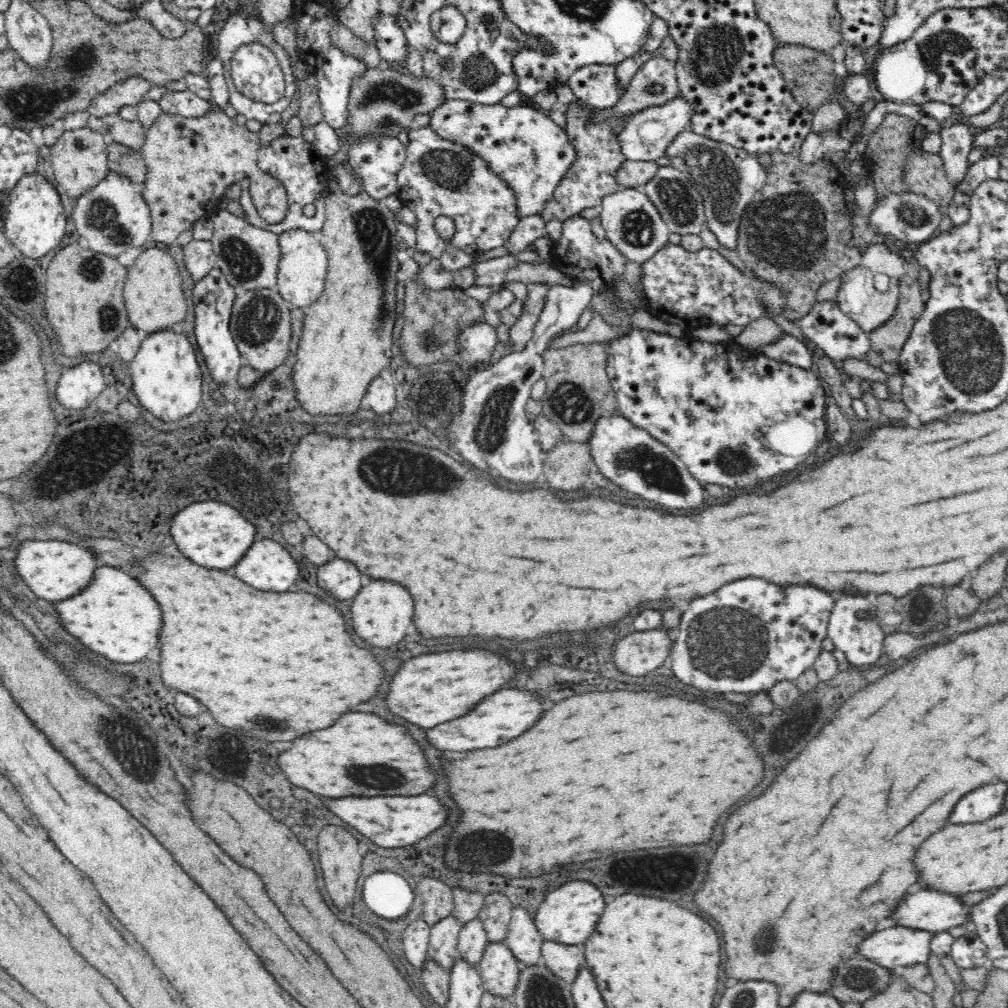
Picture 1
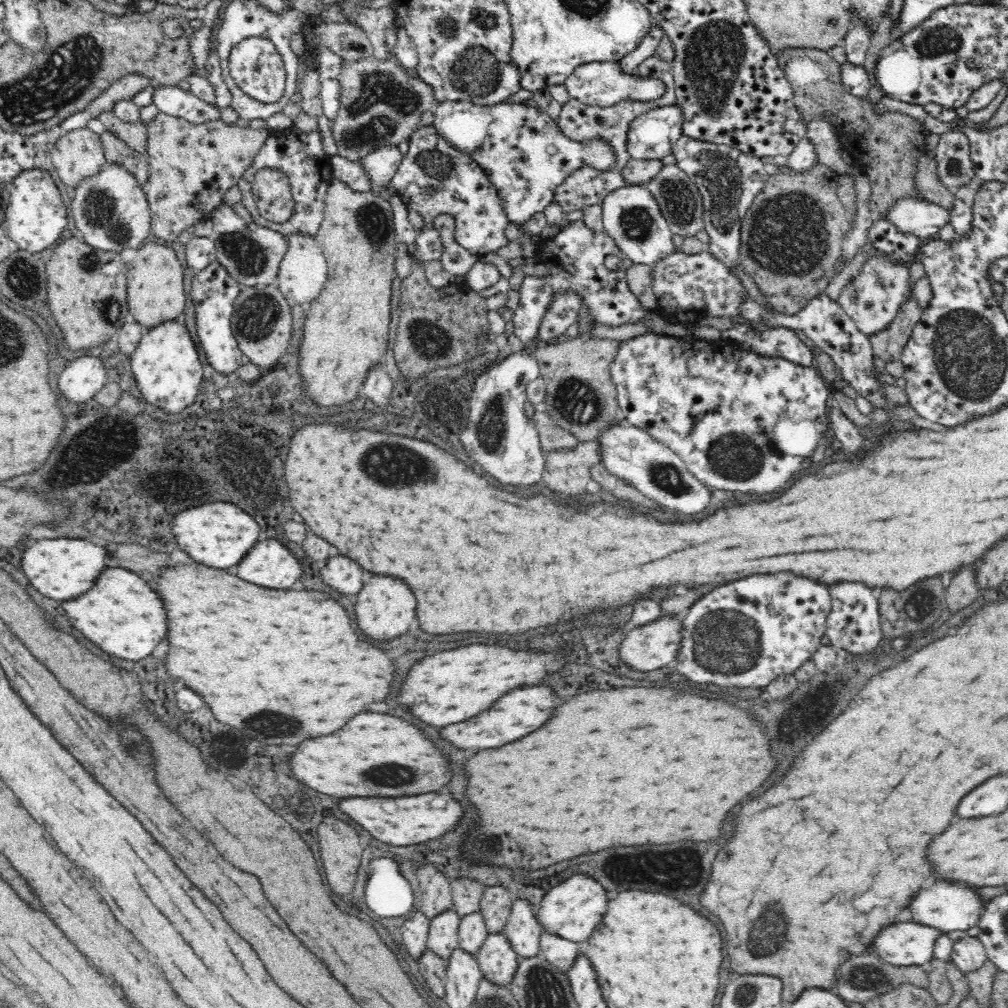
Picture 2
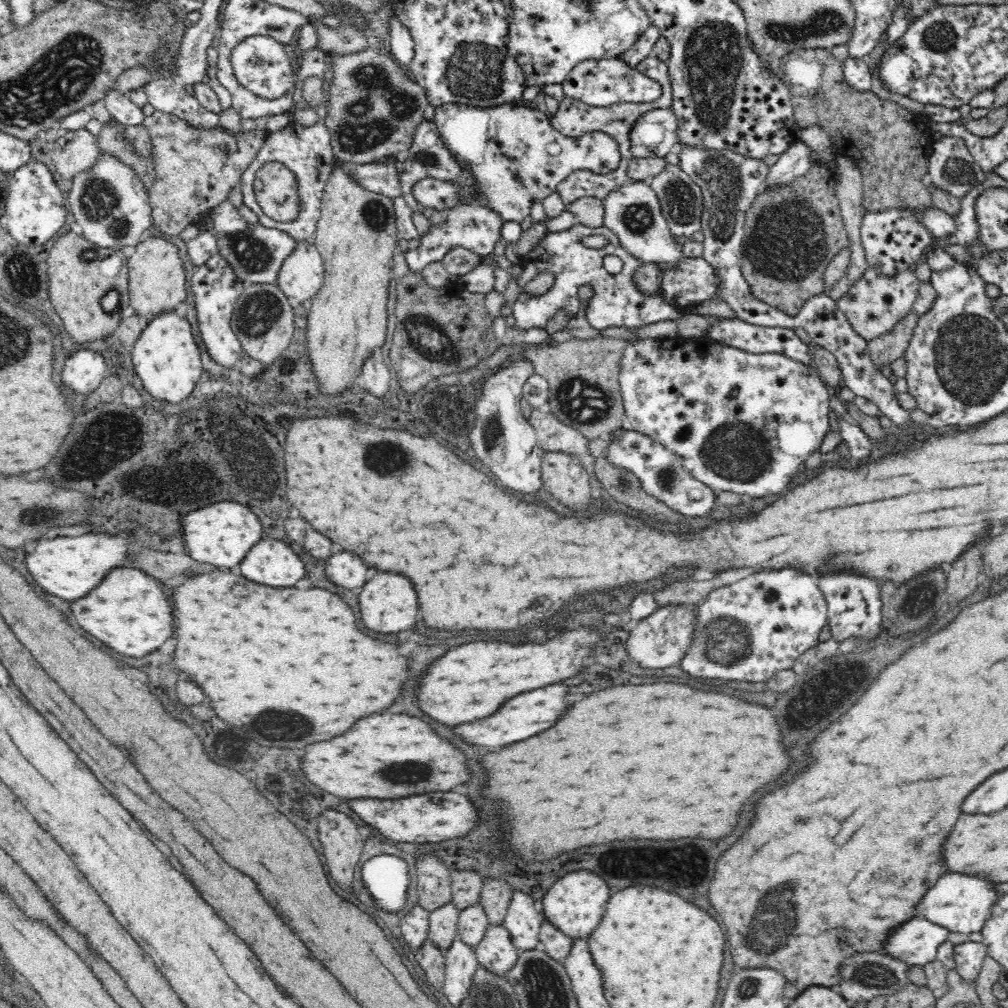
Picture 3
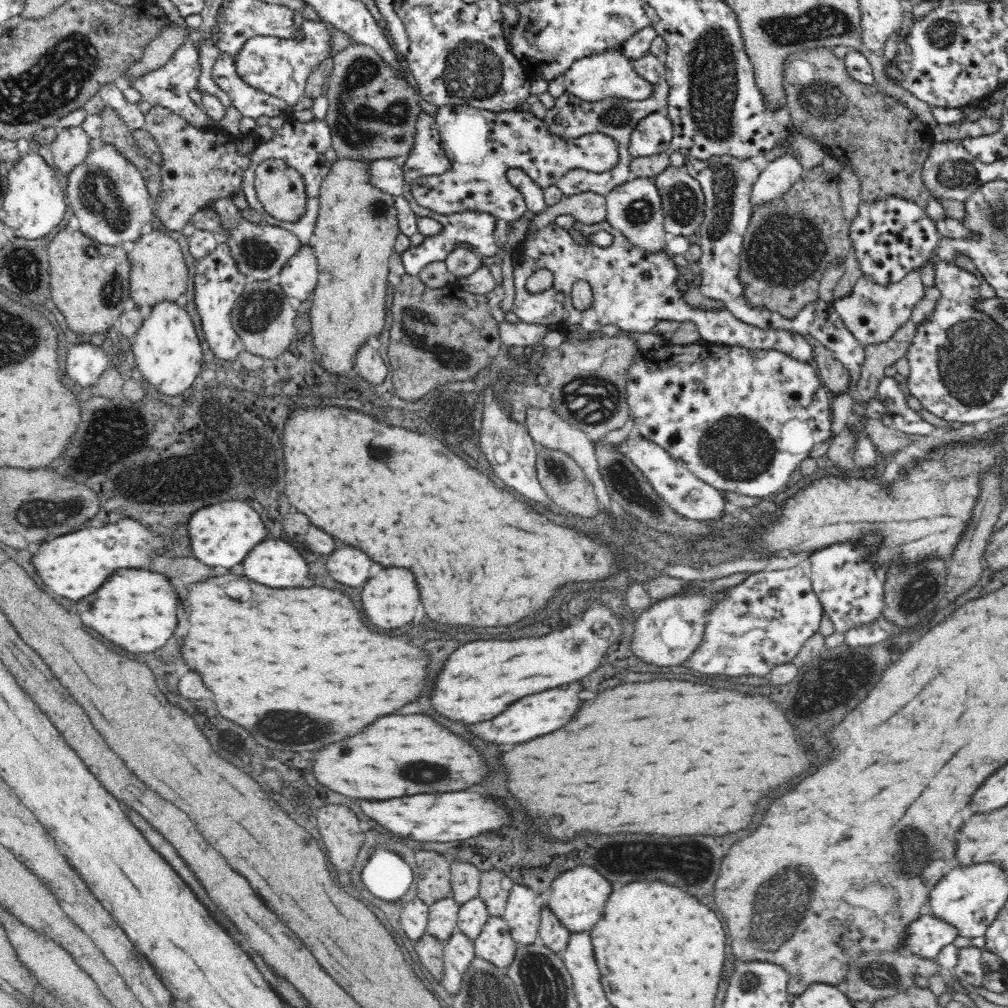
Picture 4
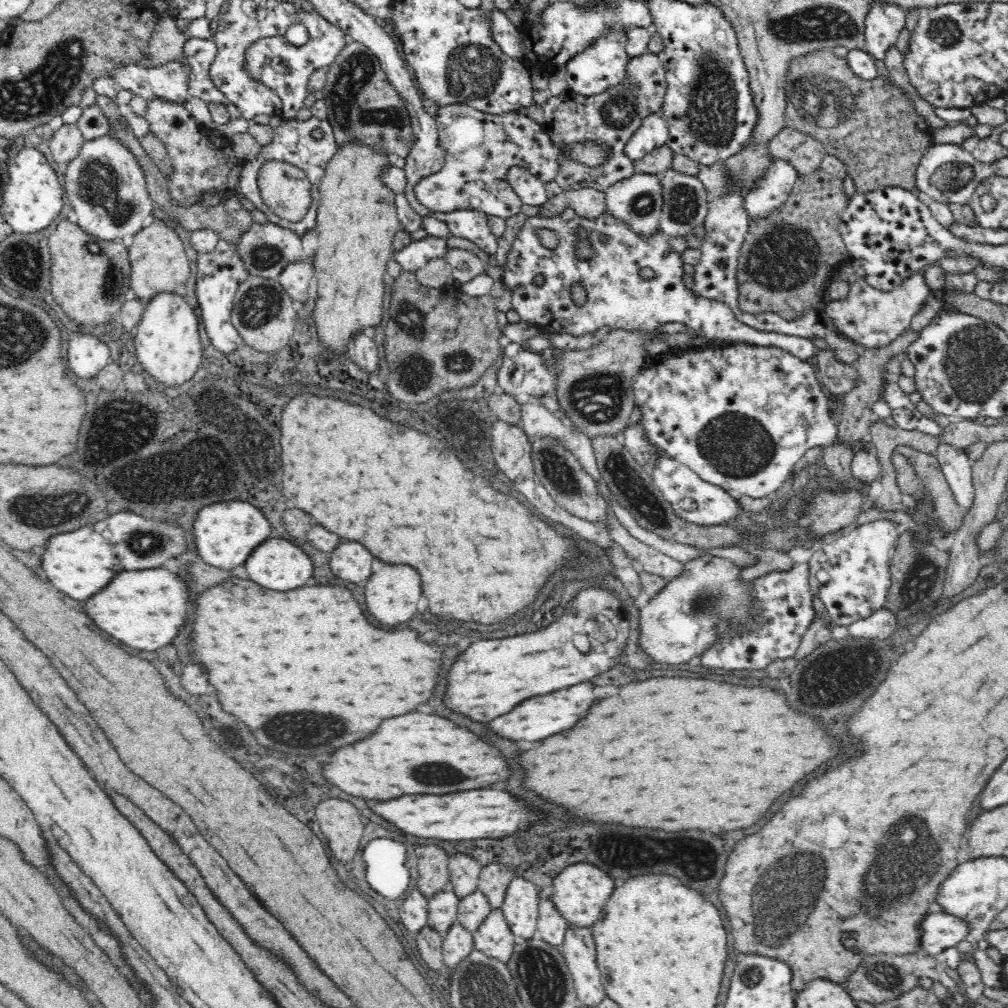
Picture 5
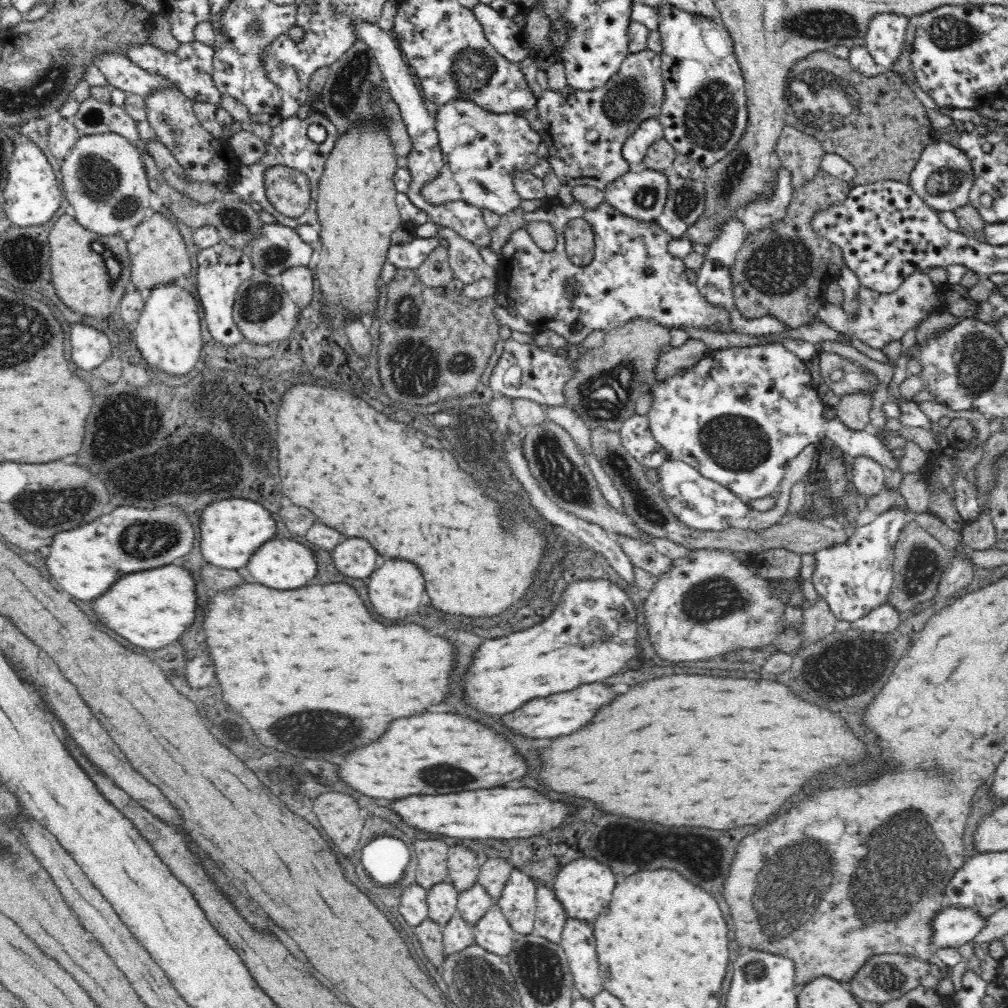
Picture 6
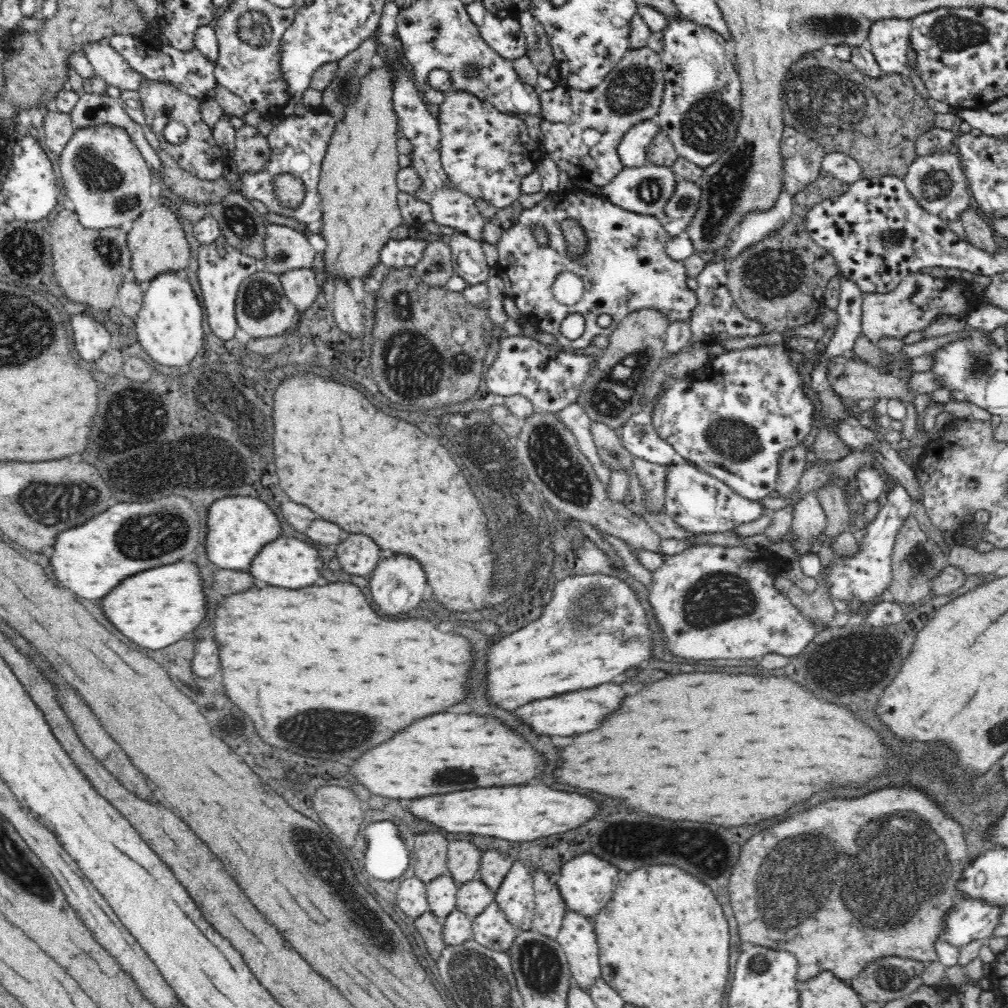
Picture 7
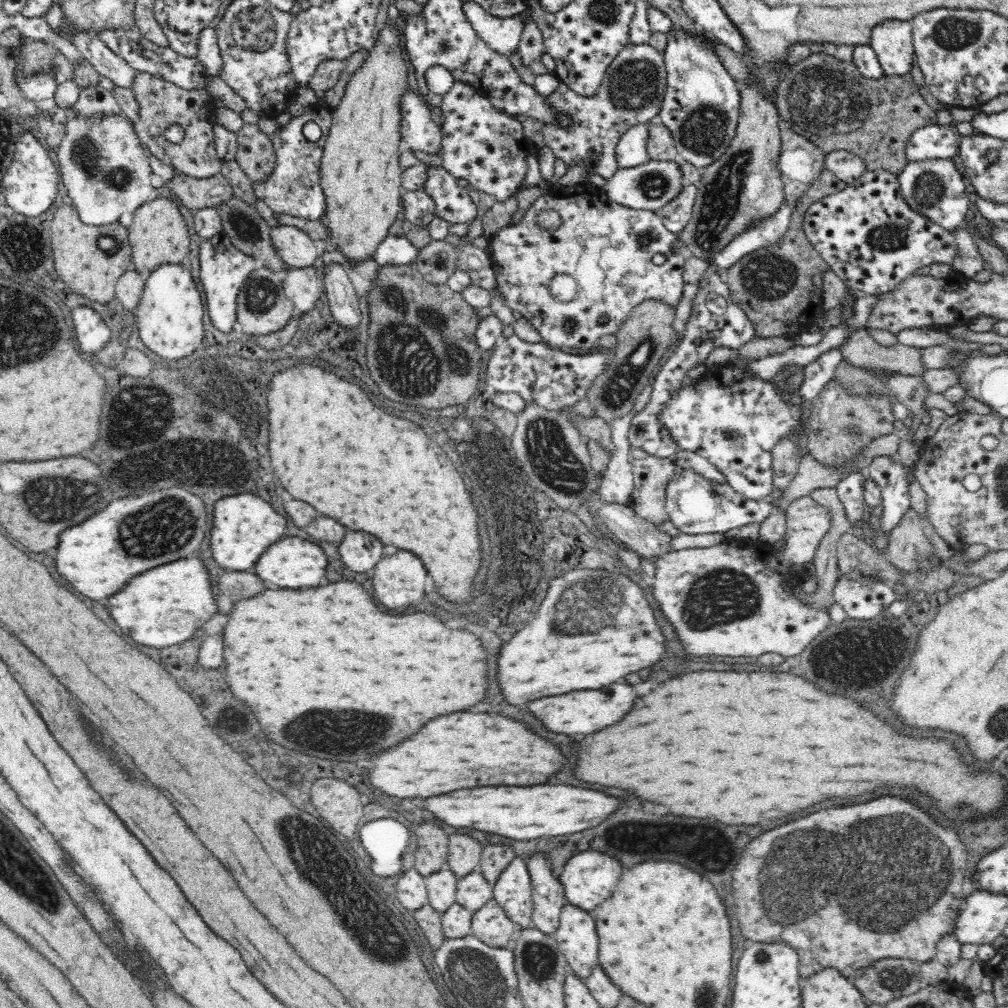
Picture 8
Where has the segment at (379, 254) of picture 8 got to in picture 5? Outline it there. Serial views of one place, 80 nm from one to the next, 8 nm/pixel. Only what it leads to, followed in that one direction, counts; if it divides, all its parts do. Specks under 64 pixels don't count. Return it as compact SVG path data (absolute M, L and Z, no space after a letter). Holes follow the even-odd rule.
M426 236L421 240L413 241L394 254L398 264L401 264L403 271L416 273L429 260L433 258L445 258L448 252L448 238Z

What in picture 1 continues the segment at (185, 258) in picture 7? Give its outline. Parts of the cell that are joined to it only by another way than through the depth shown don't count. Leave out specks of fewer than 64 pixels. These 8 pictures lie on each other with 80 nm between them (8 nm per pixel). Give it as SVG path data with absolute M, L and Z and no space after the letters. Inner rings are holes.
M148 248L134 260L127 270L124 286L124 307L134 329L146 336L172 329L174 324L182 324L186 318L186 298L182 291L182 278L174 258L167 251Z

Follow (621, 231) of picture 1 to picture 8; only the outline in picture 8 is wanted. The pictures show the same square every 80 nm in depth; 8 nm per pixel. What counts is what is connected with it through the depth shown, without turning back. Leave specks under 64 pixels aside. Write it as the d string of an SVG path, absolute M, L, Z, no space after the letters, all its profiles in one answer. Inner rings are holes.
M649 160L640 166L618 169L616 174L607 180L602 190L612 201L627 206L629 209L656 212L678 196L684 183L678 160L672 162Z

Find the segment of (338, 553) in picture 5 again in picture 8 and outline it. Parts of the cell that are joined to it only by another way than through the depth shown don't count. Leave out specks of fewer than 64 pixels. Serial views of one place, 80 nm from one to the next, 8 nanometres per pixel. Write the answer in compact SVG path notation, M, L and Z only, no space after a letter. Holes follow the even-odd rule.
M346 532L344 542L340 544L342 562L354 572L372 570L382 558L382 546L364 532Z

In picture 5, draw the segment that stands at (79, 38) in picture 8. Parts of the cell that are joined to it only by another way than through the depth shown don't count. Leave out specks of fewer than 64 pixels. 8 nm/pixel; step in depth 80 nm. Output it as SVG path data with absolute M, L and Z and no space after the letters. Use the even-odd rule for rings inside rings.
M183 55L168 64L156 67L154 69L144 70L142 64L127 64L121 67L116 67L113 70L114 76L118 84L126 90L131 90L134 95L141 96L145 101L156 99L164 99L176 105L185 105L190 97L188 92L190 83L189 64L184 61Z

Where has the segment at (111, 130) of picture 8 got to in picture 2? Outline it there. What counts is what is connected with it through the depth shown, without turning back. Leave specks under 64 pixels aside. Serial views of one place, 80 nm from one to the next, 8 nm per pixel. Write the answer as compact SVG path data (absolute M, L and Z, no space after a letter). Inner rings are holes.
M106 162L103 169L96 176L85 178L75 188L74 193L74 200L72 200L71 205L74 220L76 220L75 228L80 230L81 236L85 238L85 242L92 248L119 254L125 248L140 246L150 236L152 213L146 195L136 177L126 171L124 167Z

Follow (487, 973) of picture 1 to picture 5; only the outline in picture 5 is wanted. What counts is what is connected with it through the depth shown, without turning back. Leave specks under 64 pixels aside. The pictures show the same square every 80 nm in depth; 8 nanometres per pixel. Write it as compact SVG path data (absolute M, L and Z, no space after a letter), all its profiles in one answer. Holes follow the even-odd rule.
M498 909L491 910L473 934L473 941L478 951L506 965L514 952L516 936L512 933L502 909Z

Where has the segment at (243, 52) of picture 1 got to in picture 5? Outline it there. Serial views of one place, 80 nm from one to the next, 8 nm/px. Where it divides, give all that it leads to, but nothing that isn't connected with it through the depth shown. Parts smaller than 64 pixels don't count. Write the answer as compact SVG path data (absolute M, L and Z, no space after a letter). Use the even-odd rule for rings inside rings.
M316 11L299 12L298 18L308 31L308 41L304 45L292 45L285 38L271 42L265 38L258 38L244 52L244 70L253 82L262 83L280 96L283 102L281 110L284 119L295 118L298 110L304 106L304 100L308 96L307 84L314 72L331 65L338 52L350 41L344 31L330 24Z

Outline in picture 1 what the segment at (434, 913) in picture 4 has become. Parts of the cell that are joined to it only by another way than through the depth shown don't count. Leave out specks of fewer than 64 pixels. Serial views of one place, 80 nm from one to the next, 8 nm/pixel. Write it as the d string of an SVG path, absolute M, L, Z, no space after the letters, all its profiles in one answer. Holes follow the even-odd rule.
M454 915L440 919L431 926L427 960L438 963L442 969L450 972L459 958L457 946L462 927L463 924Z

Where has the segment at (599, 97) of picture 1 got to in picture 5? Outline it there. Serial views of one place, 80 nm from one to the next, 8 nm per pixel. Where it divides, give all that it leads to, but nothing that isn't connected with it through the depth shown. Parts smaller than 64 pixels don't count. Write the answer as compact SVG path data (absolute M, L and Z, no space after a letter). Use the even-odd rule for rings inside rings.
M612 29L607 35L596 39L581 53L573 56L566 64L568 90L582 96L602 94L616 85L629 85L628 55L626 54L626 33Z

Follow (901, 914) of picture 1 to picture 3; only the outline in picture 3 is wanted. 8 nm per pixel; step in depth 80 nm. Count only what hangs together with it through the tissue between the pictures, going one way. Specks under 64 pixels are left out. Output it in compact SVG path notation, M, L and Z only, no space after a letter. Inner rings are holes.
M948 872L924 894L924 898L916 906L917 916L924 917L950 932L962 932L962 934L980 932L986 918L990 916L992 906L999 898L999 895L994 892L994 886L995 884L991 884L984 877Z

